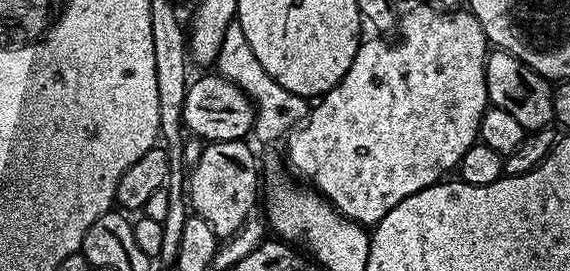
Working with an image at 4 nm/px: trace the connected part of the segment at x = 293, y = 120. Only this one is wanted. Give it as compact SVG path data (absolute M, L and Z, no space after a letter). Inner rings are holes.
M232 24L229 27L225 39L222 40L221 52L217 56L214 66L219 77L227 78L229 82L239 86L240 91L248 95L253 106L258 108L258 134L260 130L262 137L281 137L280 139L283 139L297 129L298 124L307 119L310 109L309 99L282 88L282 84L278 84L278 80L274 80L270 76L270 72L266 72L266 68L262 68L262 64L258 64L258 56L254 56L239 25Z

